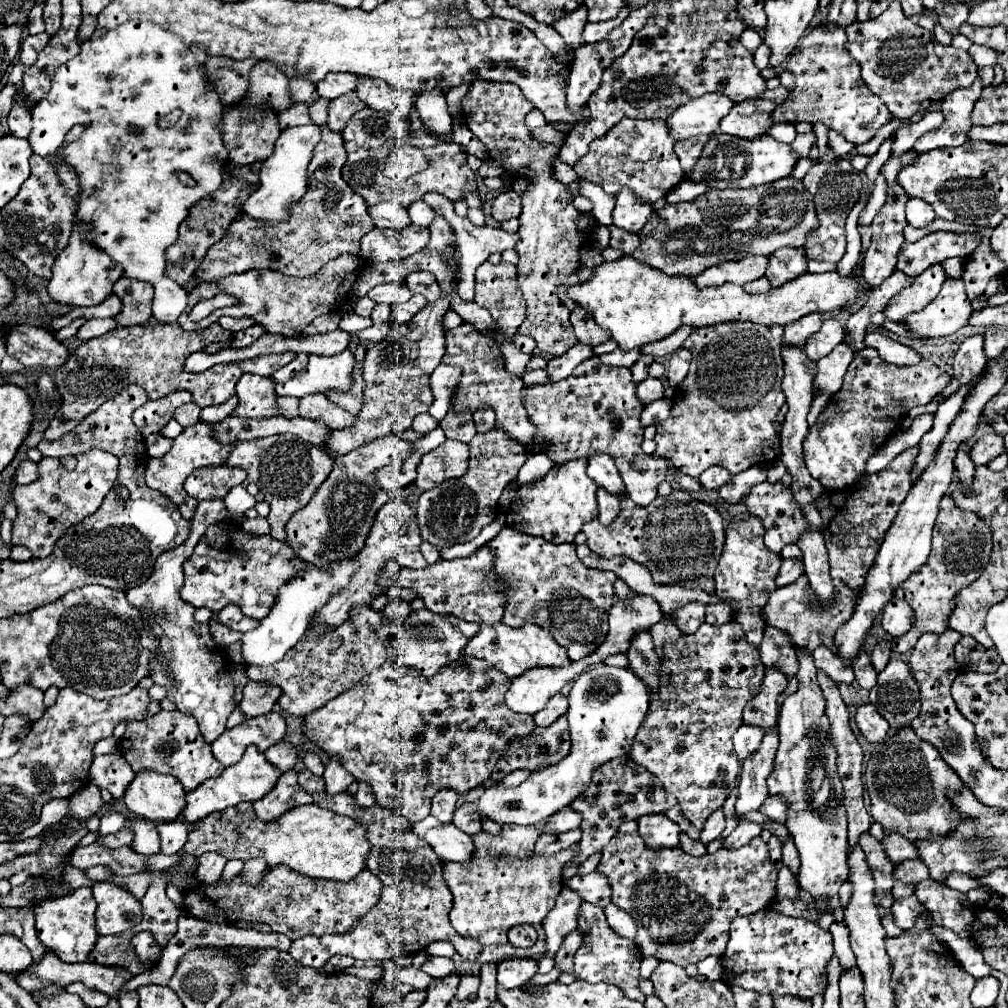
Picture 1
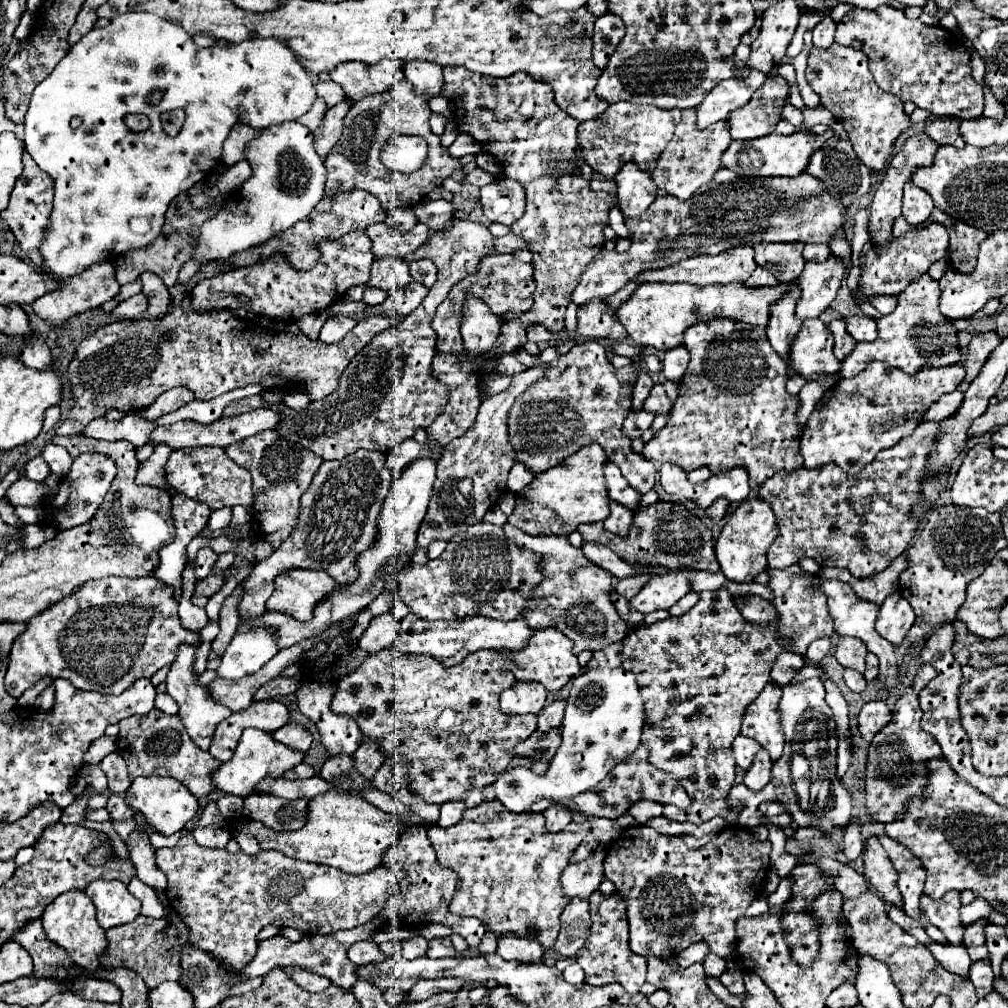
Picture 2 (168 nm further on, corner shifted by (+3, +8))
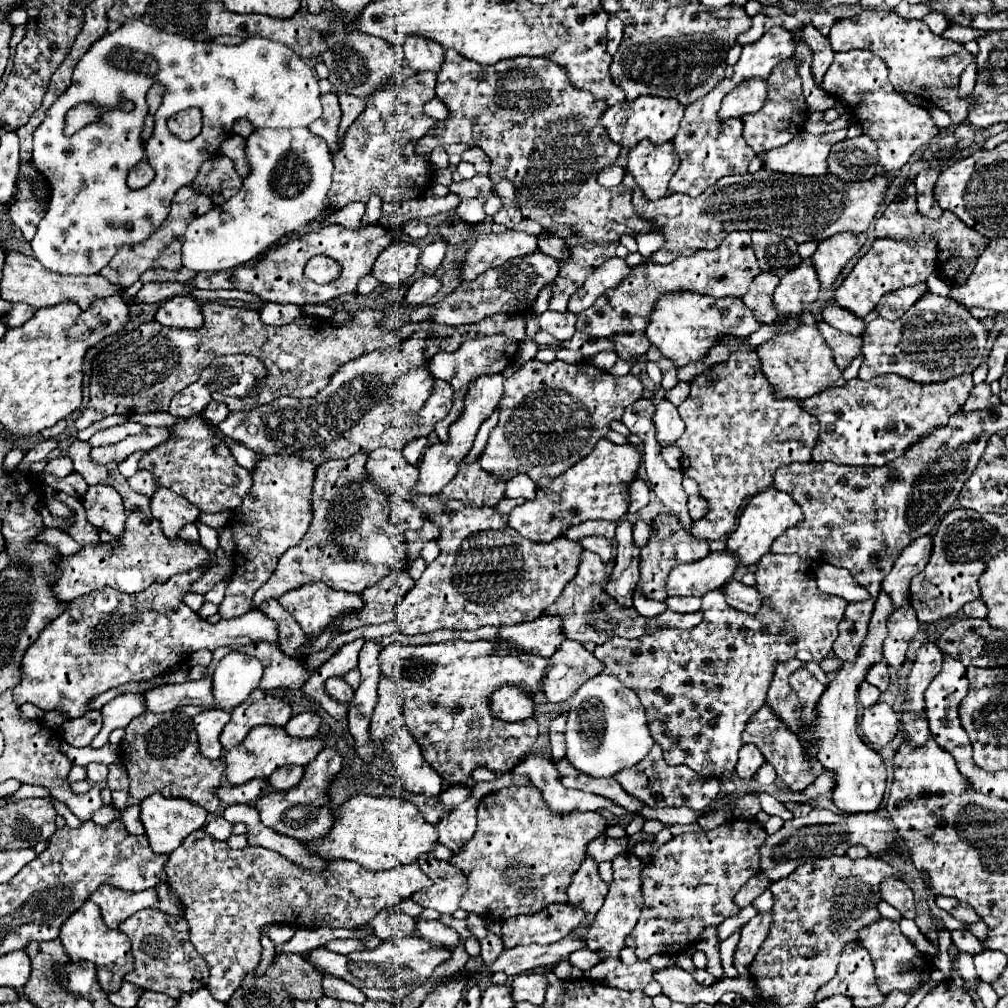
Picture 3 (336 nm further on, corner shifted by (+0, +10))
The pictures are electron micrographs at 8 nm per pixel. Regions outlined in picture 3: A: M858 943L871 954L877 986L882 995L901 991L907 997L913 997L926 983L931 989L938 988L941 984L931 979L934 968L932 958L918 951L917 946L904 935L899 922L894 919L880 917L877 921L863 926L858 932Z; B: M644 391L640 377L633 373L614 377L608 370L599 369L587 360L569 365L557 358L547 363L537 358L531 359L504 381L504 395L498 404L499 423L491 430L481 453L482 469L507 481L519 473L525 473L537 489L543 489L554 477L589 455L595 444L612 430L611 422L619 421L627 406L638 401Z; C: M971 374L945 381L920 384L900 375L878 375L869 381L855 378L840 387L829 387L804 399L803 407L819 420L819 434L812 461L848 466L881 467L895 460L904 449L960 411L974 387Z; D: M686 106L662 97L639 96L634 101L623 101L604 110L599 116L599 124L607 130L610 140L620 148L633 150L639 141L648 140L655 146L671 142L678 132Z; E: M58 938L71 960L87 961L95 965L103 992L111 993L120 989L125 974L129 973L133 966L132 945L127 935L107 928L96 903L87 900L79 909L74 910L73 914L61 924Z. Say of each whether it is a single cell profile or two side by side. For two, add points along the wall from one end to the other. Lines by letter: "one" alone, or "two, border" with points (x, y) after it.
A: one
B: one
C: one
D: one
E: one

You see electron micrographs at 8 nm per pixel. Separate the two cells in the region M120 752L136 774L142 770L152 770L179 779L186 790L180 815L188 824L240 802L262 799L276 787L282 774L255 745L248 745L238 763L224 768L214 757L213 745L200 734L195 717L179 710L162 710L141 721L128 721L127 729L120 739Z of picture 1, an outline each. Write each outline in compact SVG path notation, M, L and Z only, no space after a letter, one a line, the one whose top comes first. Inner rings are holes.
M162 710L141 721L128 721L120 739L120 752L134 773L152 770L172 775L179 779L186 791L192 791L207 779L219 777L224 770L224 766L214 757L213 745L200 734L195 717L179 710Z
M248 745L238 763L224 768L219 777L207 779L192 791L185 792L184 806L180 815L190 824L207 818L209 814L214 814L214 812L224 811L225 808L240 802L258 801L267 795L273 787L276 787L276 782L281 774L282 771L267 761L264 752L257 750L255 745Z

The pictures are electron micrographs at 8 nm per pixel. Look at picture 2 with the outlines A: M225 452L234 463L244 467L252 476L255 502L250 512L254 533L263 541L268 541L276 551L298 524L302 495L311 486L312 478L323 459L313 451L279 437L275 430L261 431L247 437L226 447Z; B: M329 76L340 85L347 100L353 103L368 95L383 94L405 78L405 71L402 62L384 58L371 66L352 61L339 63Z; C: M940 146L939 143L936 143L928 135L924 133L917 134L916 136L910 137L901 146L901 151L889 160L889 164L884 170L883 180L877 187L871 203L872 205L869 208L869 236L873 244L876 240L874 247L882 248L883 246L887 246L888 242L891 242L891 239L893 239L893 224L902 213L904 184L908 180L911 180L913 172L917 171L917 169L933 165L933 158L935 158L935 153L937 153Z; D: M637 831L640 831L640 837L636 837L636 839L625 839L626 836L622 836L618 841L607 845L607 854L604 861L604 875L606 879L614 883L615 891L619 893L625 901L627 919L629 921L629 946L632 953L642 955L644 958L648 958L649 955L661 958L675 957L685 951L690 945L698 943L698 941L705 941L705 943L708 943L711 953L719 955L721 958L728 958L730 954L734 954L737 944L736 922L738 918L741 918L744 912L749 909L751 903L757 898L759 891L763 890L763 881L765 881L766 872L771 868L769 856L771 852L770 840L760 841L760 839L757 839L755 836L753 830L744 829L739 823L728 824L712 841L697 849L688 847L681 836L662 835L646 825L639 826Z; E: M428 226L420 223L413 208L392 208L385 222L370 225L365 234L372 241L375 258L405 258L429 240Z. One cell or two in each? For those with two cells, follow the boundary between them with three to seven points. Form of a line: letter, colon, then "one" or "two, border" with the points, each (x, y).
A: one
B: one
C: one
D: one
E: two, border (385, 221), (391, 227), (403, 231), (409, 230), (419, 222)

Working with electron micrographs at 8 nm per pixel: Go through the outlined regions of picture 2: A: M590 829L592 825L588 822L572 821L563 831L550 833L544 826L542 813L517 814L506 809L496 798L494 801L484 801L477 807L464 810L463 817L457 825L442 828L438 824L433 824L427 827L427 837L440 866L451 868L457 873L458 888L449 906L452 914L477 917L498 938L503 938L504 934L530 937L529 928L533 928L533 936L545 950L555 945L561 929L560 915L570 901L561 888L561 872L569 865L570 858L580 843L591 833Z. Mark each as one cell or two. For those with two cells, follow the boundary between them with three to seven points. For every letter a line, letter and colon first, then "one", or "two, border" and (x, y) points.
A: one

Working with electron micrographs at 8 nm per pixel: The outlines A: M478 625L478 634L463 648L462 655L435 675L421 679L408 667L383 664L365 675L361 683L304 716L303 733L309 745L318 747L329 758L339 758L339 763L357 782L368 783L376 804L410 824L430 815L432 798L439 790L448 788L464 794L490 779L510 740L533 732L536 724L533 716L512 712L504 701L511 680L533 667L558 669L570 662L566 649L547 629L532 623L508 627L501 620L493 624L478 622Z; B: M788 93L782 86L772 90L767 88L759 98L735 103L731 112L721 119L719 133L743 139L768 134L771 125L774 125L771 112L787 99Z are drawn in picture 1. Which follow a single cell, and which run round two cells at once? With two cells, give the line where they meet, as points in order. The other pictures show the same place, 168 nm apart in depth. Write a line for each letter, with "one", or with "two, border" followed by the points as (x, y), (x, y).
A: two, border (462, 654), (466, 653), (482, 658), (500, 670), (510, 680)
B: one

